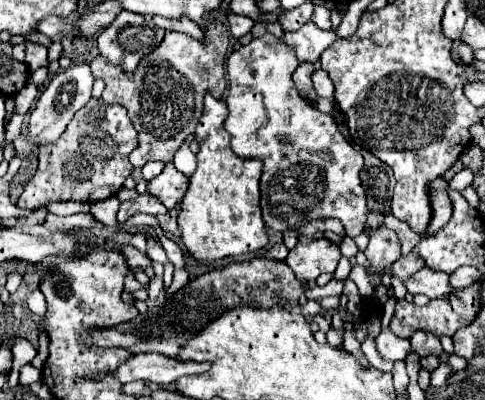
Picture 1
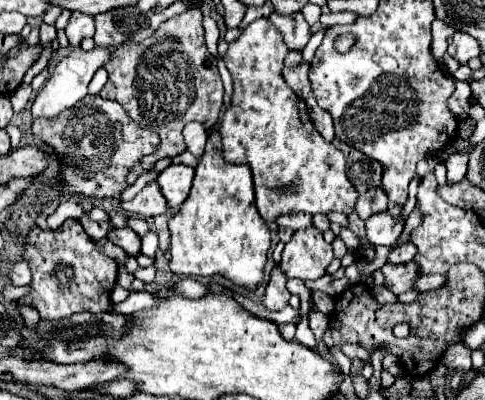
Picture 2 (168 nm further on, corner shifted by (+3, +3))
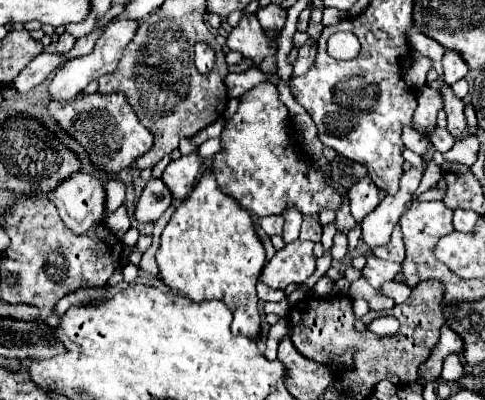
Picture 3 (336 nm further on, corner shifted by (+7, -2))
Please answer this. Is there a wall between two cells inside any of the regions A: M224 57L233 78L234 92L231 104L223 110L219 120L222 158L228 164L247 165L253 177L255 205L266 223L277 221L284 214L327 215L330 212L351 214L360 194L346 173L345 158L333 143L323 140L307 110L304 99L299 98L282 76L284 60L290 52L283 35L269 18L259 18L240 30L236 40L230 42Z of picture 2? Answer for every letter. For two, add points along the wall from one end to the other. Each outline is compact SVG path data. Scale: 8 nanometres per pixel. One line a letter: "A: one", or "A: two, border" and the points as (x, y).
A: one

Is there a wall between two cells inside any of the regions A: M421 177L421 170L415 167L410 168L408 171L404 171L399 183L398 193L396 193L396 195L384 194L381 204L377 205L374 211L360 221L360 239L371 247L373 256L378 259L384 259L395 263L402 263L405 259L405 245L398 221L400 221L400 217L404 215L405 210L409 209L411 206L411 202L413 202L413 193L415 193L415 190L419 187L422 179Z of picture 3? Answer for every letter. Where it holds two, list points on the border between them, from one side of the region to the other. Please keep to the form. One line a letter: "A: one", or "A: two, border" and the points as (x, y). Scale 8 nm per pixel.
A: two, border (397, 224), (393, 228), (388, 242), (381, 246), (376, 246), (372, 250)

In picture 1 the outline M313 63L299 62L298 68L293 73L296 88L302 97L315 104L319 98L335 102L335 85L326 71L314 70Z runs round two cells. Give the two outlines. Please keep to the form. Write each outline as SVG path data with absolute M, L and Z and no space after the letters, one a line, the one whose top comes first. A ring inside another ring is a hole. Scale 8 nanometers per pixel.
M299 62L298 68L293 73L293 80L296 88L302 97L309 99L315 104L319 97L312 84L312 75L314 74L314 65L310 62Z
M321 69L314 70L312 75L312 84L319 98L329 99L335 102L335 85L326 71Z

